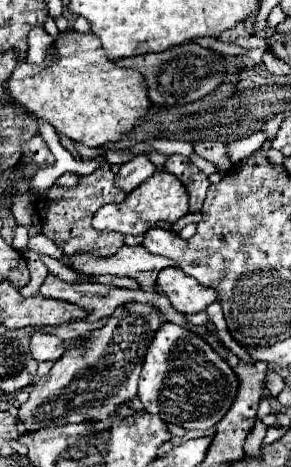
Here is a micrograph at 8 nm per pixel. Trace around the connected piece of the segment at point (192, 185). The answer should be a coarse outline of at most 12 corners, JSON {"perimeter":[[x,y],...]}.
{"perimeter":[[168,155],[162,169],[176,175],[200,211],[208,177],[184,155]]}

